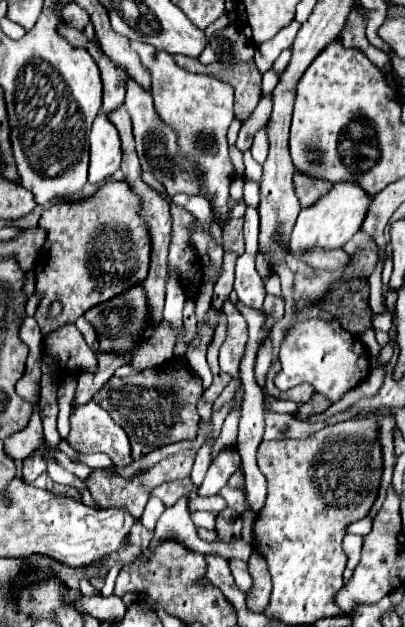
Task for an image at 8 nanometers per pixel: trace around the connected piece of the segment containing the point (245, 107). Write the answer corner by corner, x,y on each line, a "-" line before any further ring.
175,55
179,67
189,73
205,73
219,81
229,83
235,89
235,117
243,123
255,111
261,99
261,73
257,71
255,63
213,63
203,65
197,59

